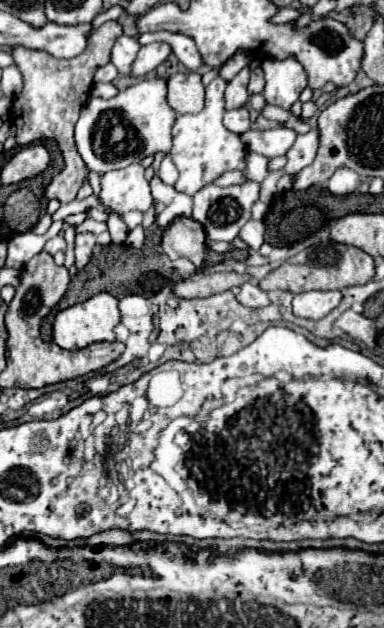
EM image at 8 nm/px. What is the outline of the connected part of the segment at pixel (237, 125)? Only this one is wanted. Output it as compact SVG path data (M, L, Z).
M242 106L242 108L234 108L234 110L228 110L224 114L224 126L230 130L230 132L236 132L236 134L244 134L250 130L250 114L248 114L248 108Z

